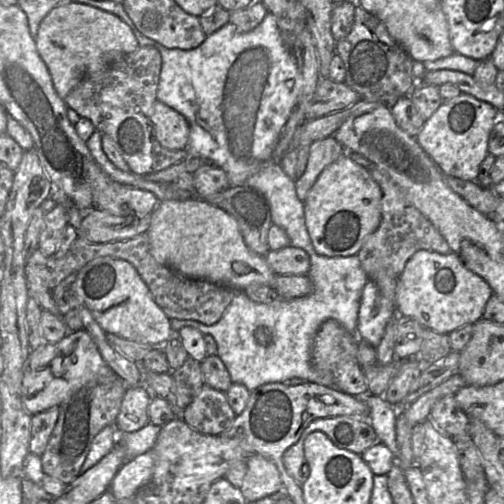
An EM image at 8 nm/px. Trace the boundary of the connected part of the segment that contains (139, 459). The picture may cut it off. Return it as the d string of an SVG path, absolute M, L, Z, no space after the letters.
M150 449L125 463L119 468L110 483L109 491L116 501L133 496L148 484L154 472L153 450Z

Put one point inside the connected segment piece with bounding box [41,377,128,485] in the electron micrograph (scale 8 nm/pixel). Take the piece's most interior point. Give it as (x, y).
(86, 412)

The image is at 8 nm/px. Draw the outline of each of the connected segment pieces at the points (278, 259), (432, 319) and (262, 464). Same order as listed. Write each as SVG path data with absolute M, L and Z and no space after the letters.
M294 246L269 250L265 258L277 275L307 275L310 269L308 253Z
M419 250L407 261L398 278L395 299L399 314L413 318L427 329L448 335L481 319L492 295L488 282L467 269L455 253Z
M252 454L246 459L247 472L241 489L247 503L272 496L283 490L276 465L262 455Z

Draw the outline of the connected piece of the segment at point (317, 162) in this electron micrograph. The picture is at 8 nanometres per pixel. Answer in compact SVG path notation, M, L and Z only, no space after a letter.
M333 135L316 140L309 146L309 157L304 173L295 180L298 198L304 202L323 169L345 153L344 147Z

